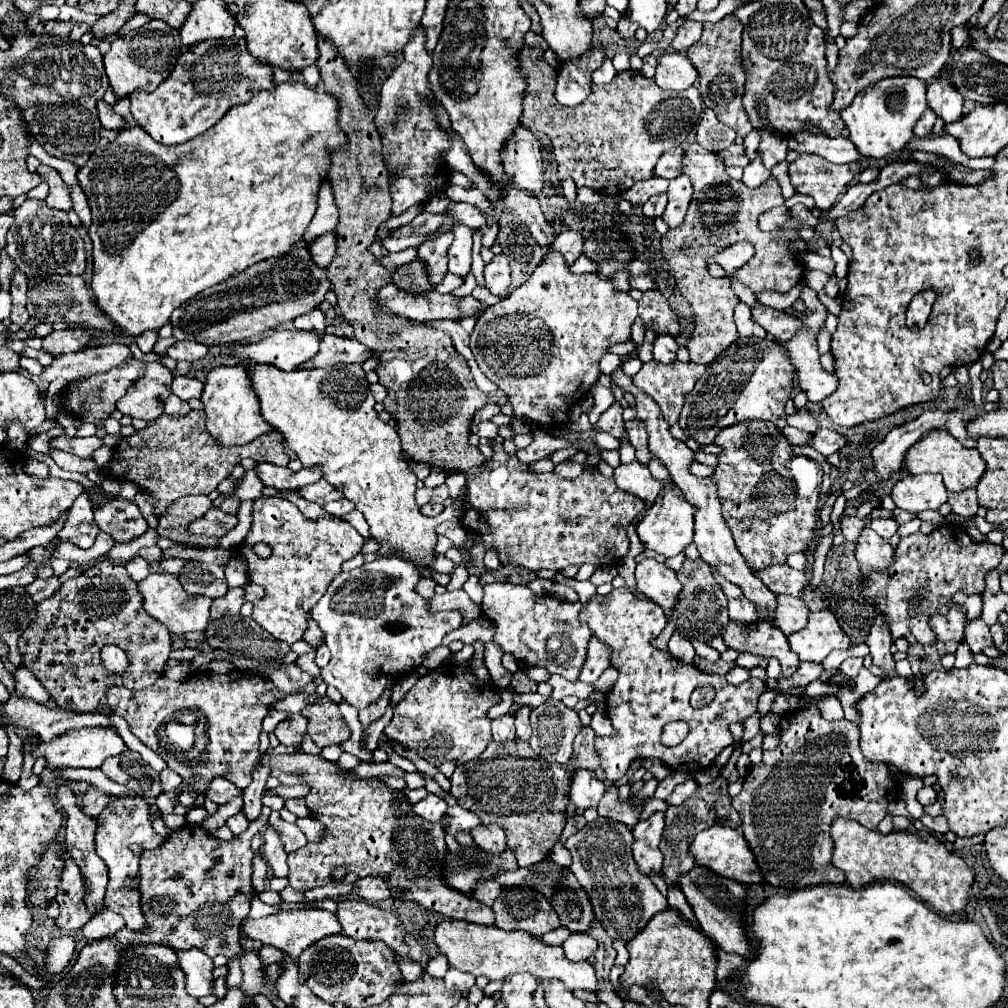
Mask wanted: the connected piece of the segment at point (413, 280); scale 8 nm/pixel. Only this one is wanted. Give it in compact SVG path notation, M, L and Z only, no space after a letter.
M415 257L411 263L407 263L403 267L397 267L391 275L391 283L397 289L401 289L405 293L413 293L413 295L421 295L421 293L435 289L435 285L429 281L427 265L419 257Z

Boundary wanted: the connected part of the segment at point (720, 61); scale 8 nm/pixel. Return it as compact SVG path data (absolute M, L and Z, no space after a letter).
M733 13L725 15L717 23L703 23L703 35L695 45L691 45L687 49L687 57L699 71L699 93L701 93L705 105L715 111L719 121L723 121L725 125L735 129L737 135L745 137L753 127L741 105L741 97L743 97L743 89L745 89L745 71L743 71L743 65L739 63L741 33L743 33L743 25L741 25L741 21L737 21L737 17Z

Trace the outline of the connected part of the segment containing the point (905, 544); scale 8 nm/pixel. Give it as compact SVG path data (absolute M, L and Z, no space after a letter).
M921 531L909 535L909 537L903 537L895 549L895 559L893 559L893 565L891 565L891 571L887 573L871 573L871 577L865 577L863 585L863 597L875 607L879 609L881 613L887 615L889 619L889 629L893 633L893 639L897 637L905 637L909 641L909 619L917 613L917 609L923 609L921 605L951 605L953 601L953 595L957 591L963 591L967 595L981 595L985 591L985 577L989 571L997 569L999 561L1001 561L1001 555L1003 555L1003 545L995 545L995 543L989 543L989 541L975 541L971 539L965 531L961 531L961 539L959 537L953 537L945 543L945 537L943 539L937 539L939 545L933 545L933 533L931 535L925 535Z

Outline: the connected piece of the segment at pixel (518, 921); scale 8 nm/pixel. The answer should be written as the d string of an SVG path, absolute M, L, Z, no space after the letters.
M505 887L493 903L495 925L505 931L527 931L535 937L561 927L553 905L529 887Z

